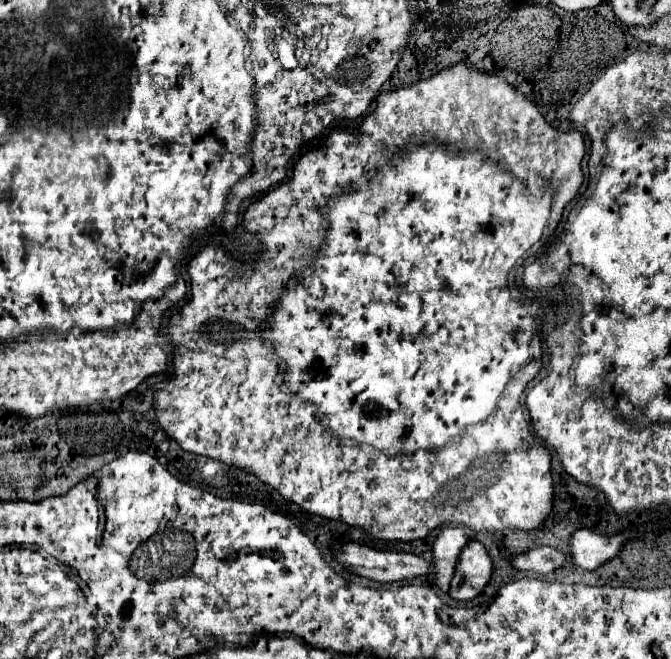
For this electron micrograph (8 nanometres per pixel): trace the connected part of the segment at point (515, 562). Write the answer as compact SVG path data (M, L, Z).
M542 546L542 548L534 548L534 550L528 550L528 552L512 558L512 566L516 570L524 570L524 572L550 574L552 570L556 570L564 564L564 558L566 556L562 552L558 552L556 548Z

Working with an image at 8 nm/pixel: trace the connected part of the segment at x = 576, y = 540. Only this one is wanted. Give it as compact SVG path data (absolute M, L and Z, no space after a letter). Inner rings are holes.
M580 528L570 538L572 562L584 570L596 570L614 558L622 546L622 536L602 536L588 528Z

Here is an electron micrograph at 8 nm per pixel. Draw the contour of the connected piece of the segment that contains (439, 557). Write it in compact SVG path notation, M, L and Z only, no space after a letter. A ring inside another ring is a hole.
M452 526L440 530L432 546L432 562L434 562L434 582L442 592L448 592L450 580L454 574L454 566L458 562L458 554L470 538L462 528Z

